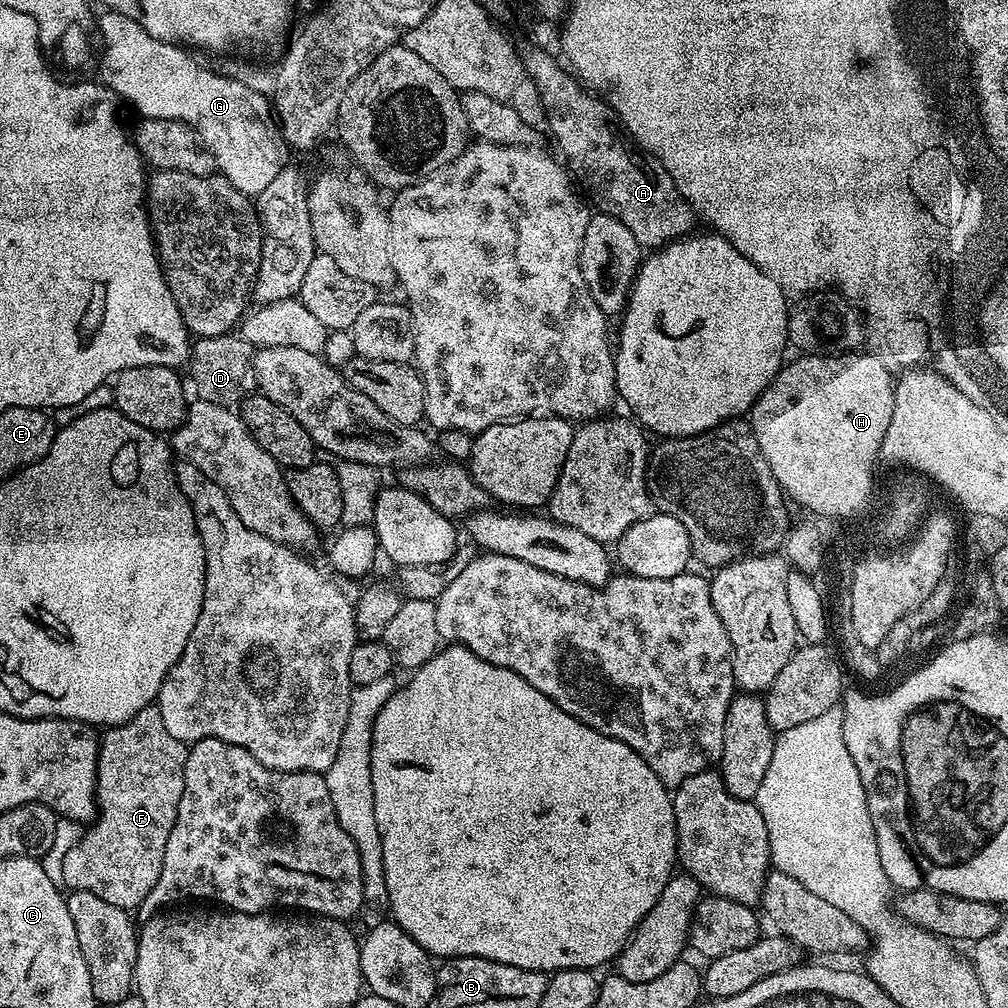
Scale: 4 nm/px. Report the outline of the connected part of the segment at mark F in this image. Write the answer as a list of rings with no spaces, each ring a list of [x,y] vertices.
[[[156,706],[138,710],[134,718],[125,724],[109,727],[105,732],[108,733],[99,737],[100,753],[96,763],[98,815],[91,821],[78,846],[73,846],[70,854],[66,854],[66,862],[62,862],[63,887],[74,892],[90,890],[90,894],[114,906],[135,910],[146,894],[154,890],[154,882],[158,882],[158,874],[162,874],[166,842],[170,838],[170,830],[174,830],[176,807],[178,802],[182,802],[188,748],[185,741],[174,738],[174,734],[166,730],[166,722],[162,722],[162,714]]]

